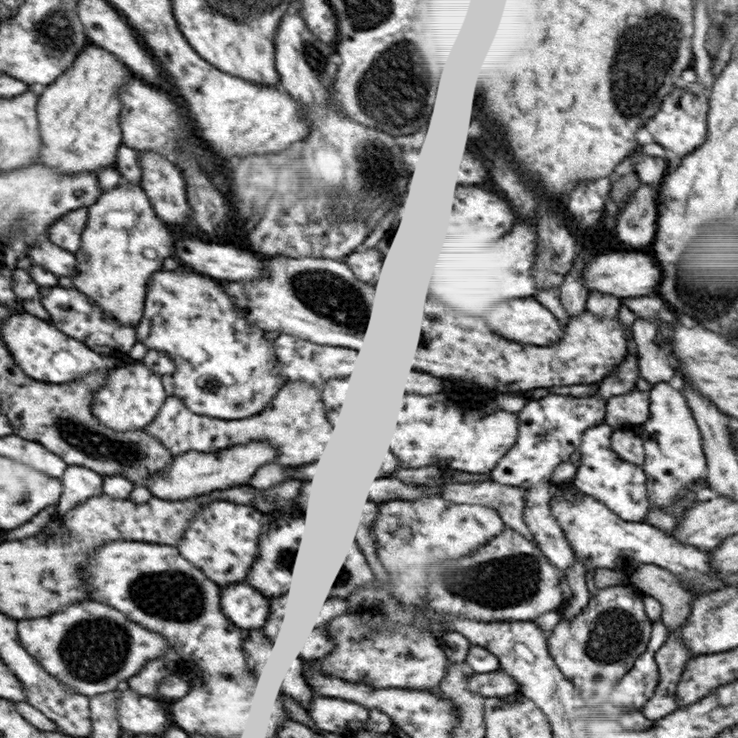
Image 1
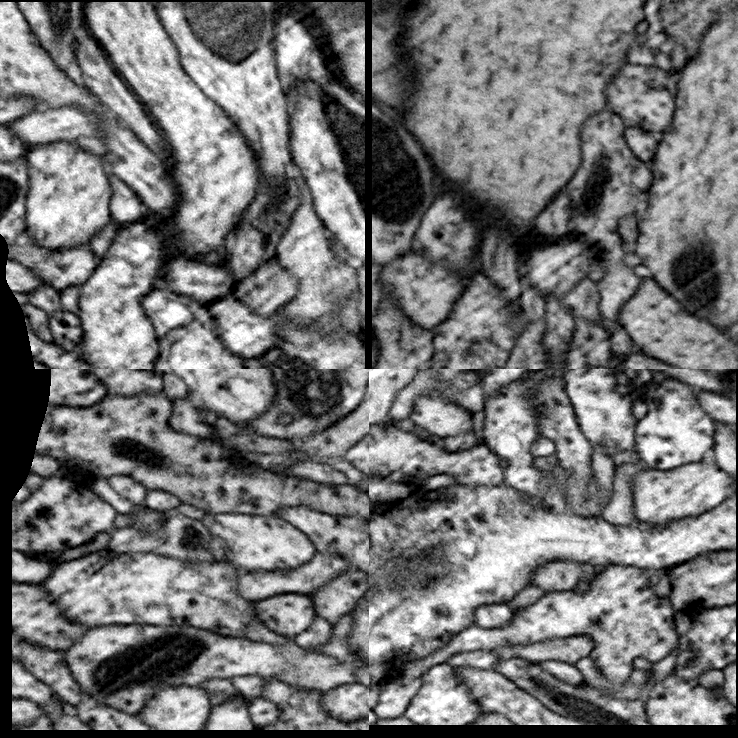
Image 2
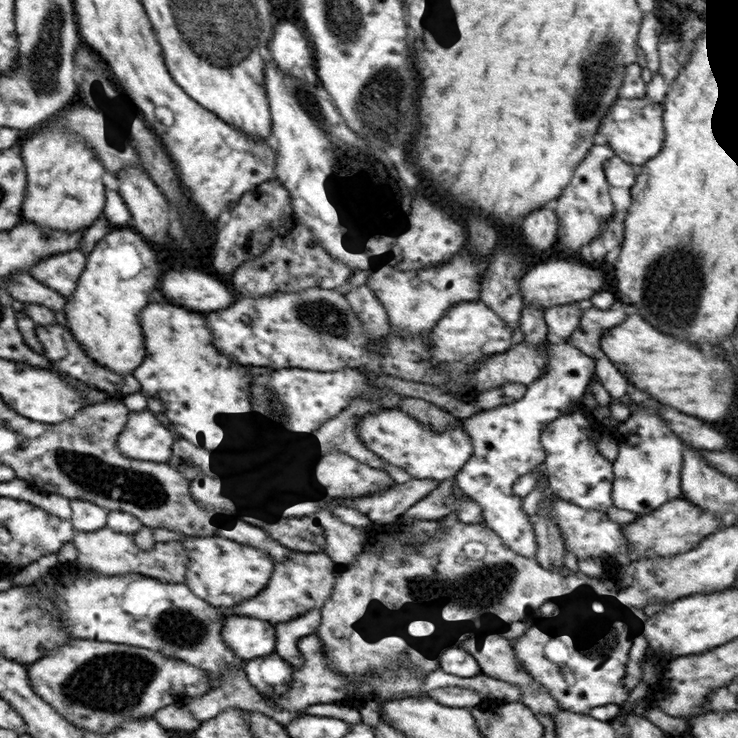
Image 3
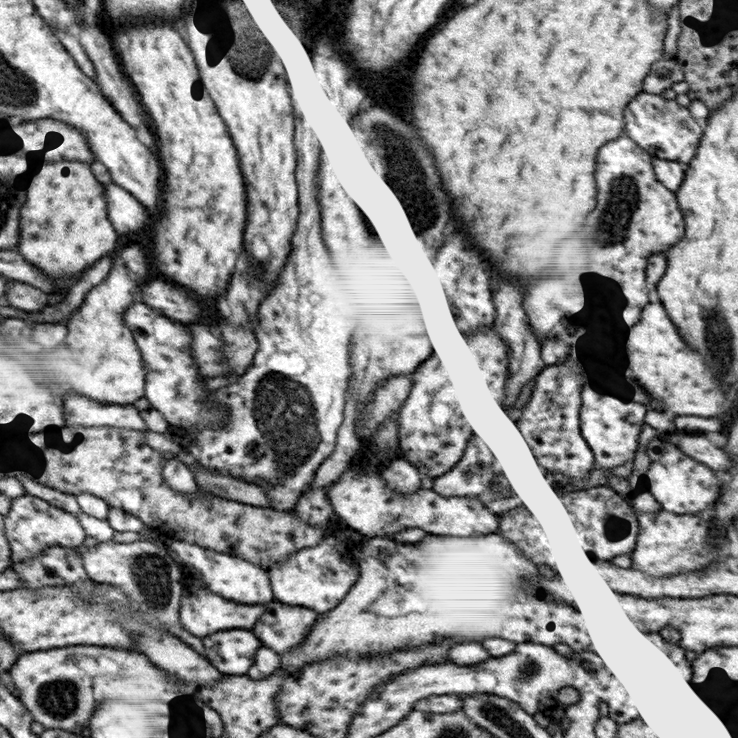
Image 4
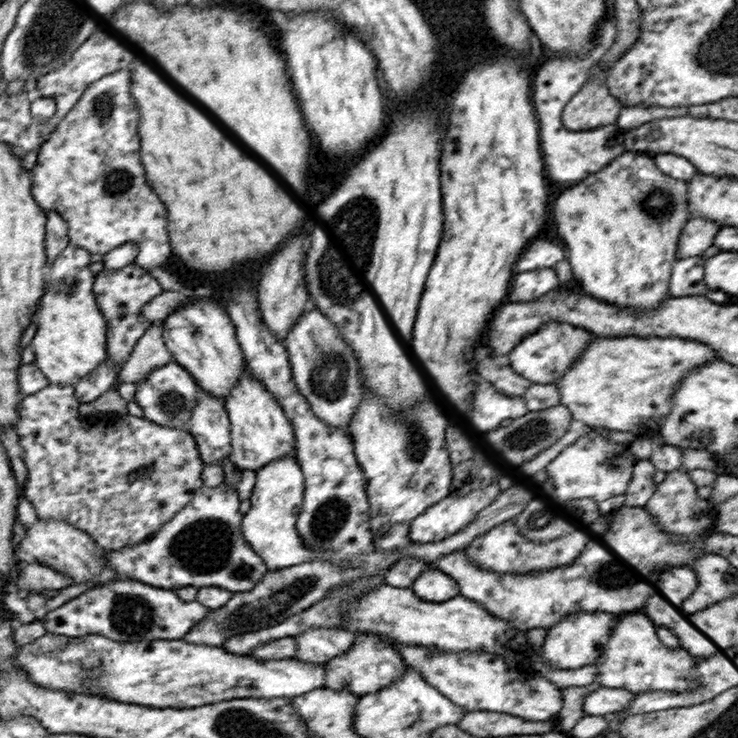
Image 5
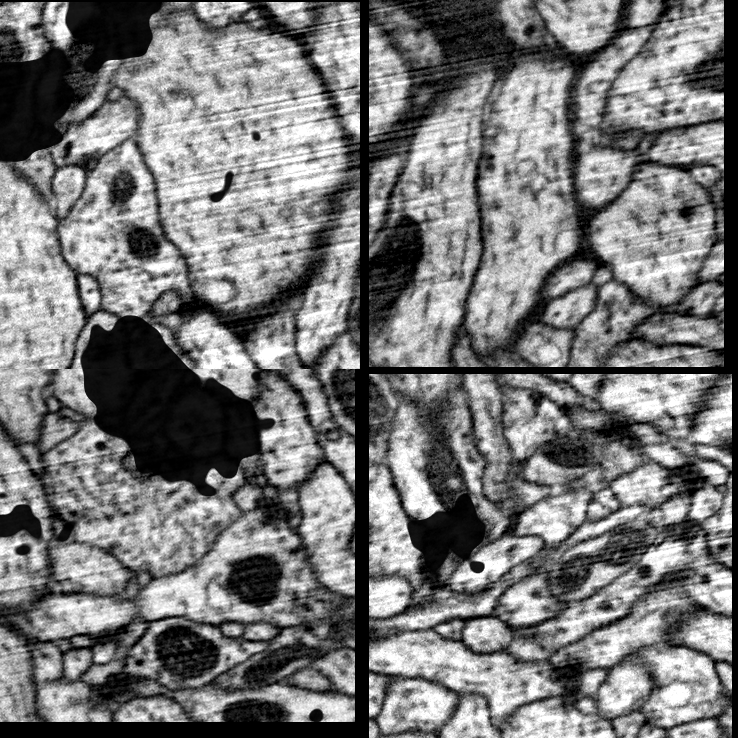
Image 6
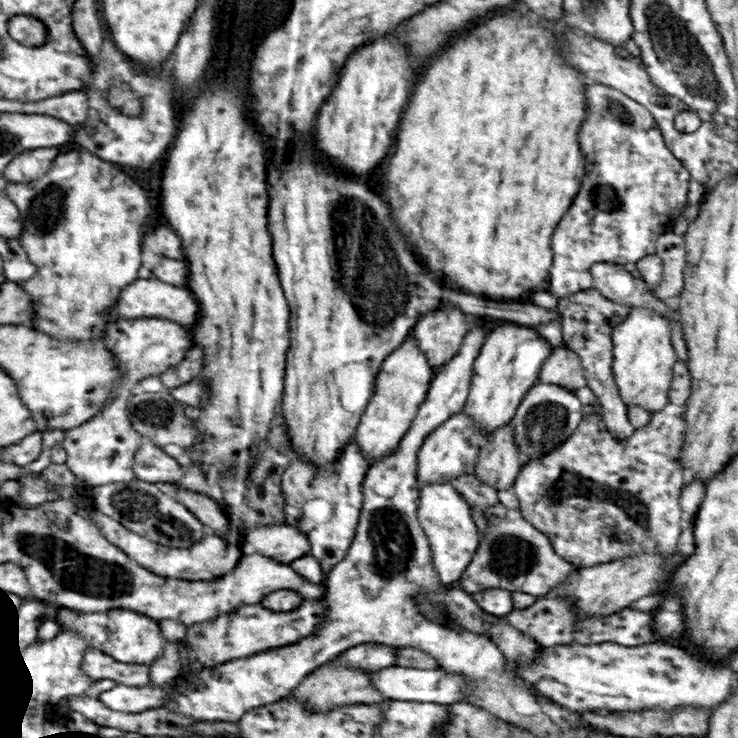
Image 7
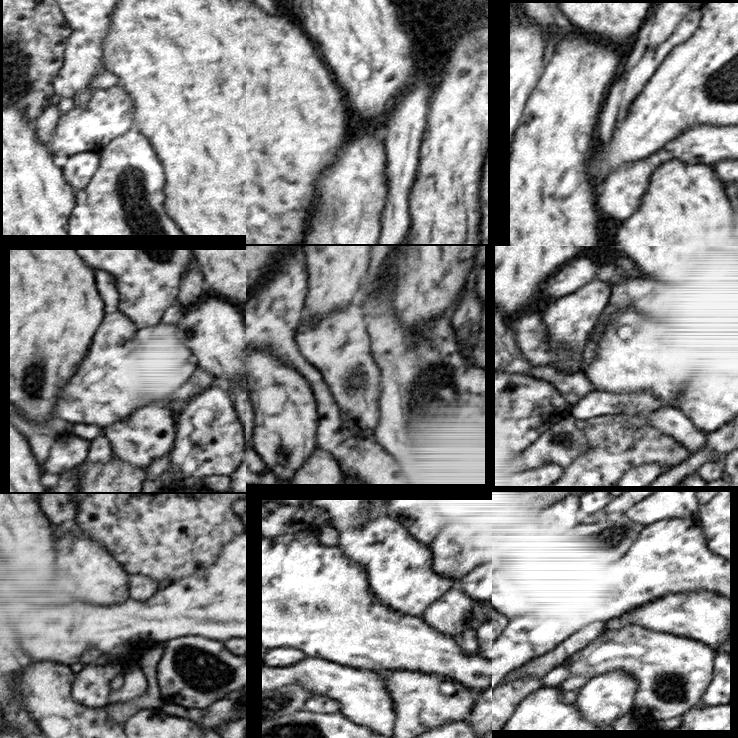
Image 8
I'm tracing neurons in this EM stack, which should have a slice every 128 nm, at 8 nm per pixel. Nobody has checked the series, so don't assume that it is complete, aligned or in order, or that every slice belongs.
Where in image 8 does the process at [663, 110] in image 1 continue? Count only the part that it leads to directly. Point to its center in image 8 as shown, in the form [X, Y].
[108, 113]

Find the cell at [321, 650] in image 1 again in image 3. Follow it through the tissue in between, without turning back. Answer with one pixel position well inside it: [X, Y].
[288, 635]

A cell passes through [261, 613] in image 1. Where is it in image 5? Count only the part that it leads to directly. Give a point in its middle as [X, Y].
[431, 586]

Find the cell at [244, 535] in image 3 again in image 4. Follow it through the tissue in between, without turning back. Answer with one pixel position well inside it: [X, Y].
[321, 576]

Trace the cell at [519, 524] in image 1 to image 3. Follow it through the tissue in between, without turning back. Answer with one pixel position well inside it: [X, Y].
[436, 505]

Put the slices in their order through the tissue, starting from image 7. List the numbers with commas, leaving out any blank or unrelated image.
7, 5, 6, 8, 4, 2, 3, 1

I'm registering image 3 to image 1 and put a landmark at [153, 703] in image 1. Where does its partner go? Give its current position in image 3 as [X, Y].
[172, 737]

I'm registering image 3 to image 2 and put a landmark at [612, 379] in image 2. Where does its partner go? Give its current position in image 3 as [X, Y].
[587, 425]

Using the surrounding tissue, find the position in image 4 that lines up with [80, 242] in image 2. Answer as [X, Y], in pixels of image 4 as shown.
[80, 253]

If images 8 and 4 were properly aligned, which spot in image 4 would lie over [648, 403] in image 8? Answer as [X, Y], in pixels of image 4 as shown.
[74, 422]

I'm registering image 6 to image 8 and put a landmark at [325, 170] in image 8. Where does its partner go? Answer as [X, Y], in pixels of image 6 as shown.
[320, 173]

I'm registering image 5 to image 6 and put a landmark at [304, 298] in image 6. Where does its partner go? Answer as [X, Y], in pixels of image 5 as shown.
[273, 243]

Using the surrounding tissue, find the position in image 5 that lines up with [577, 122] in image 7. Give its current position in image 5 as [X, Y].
[155, 104]

